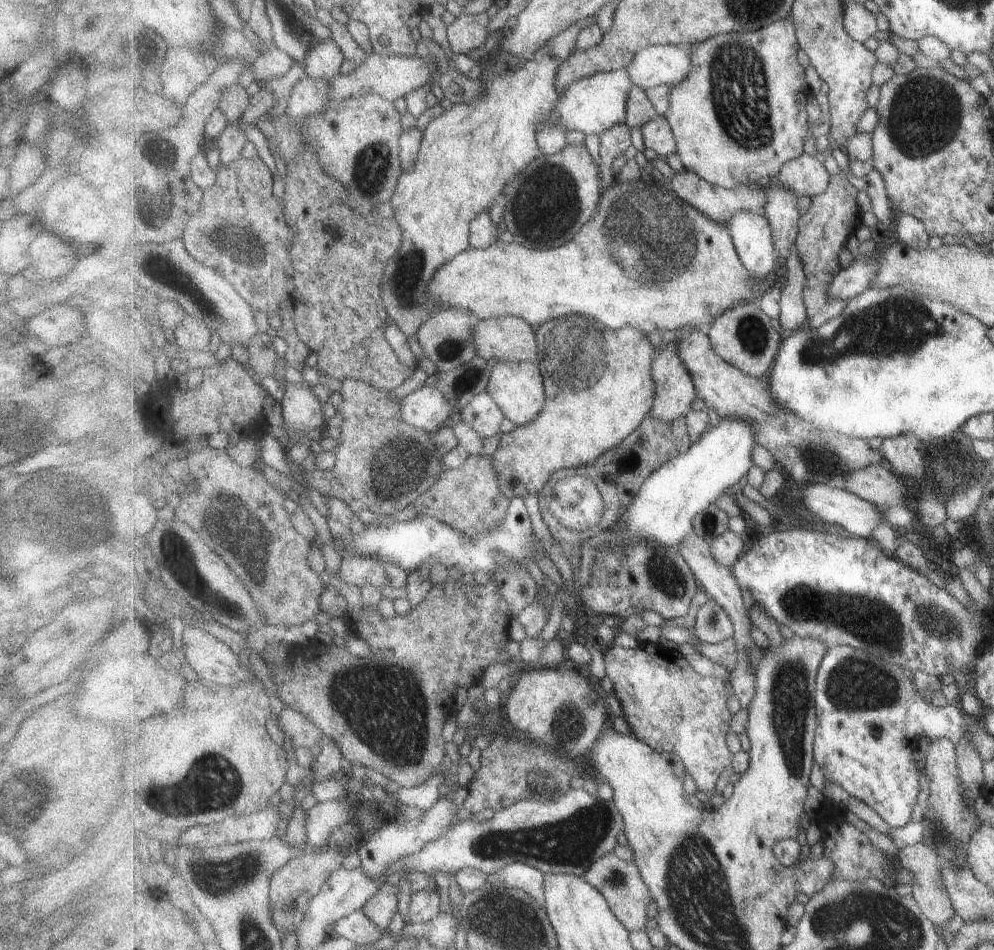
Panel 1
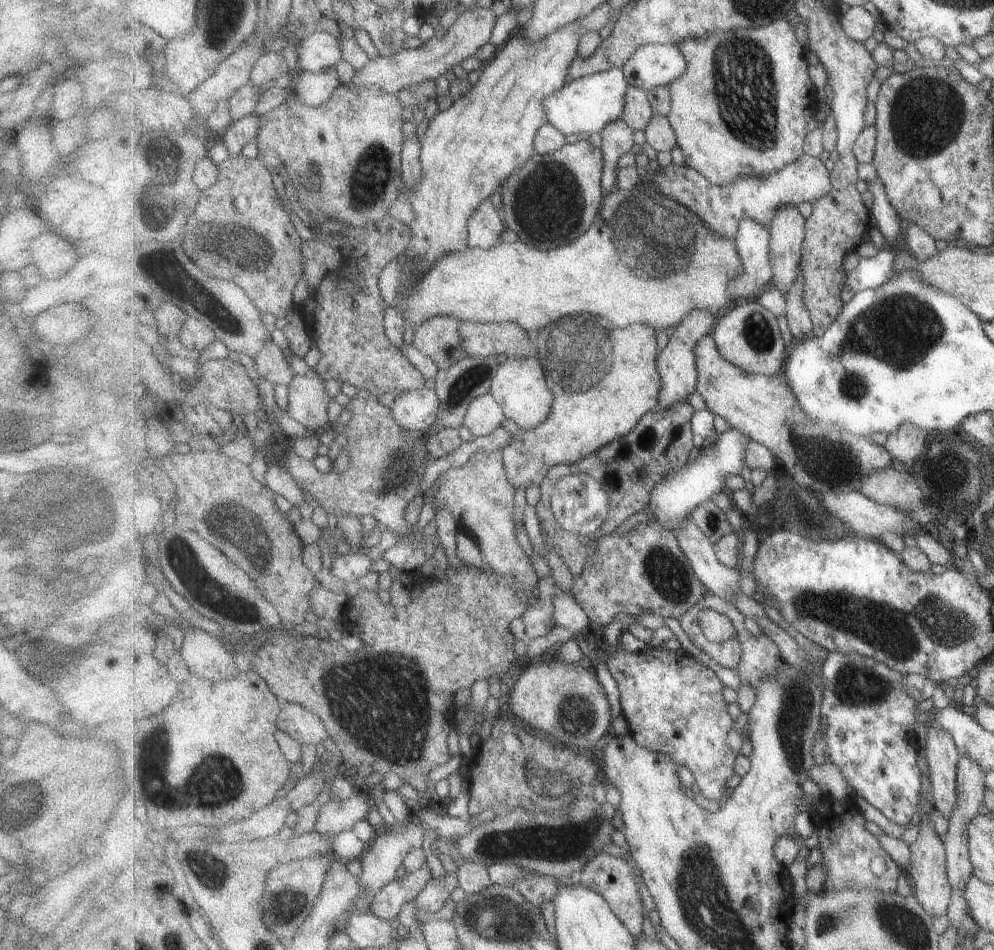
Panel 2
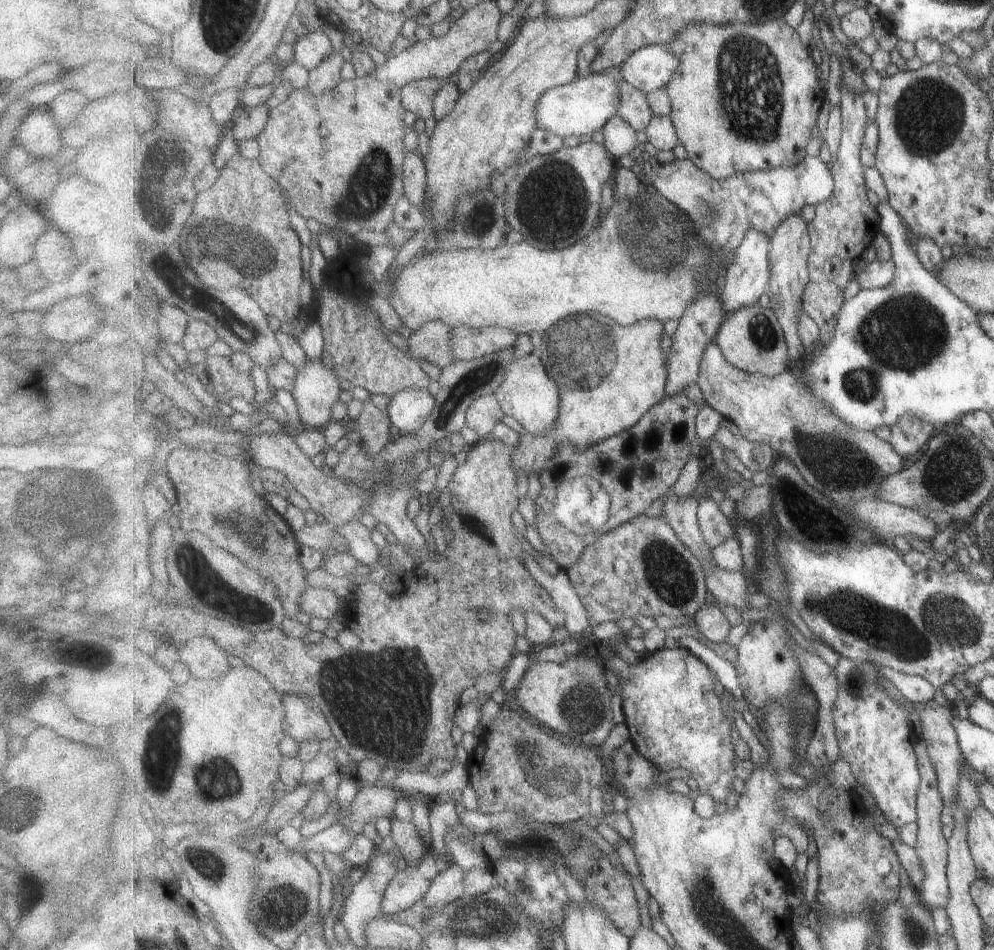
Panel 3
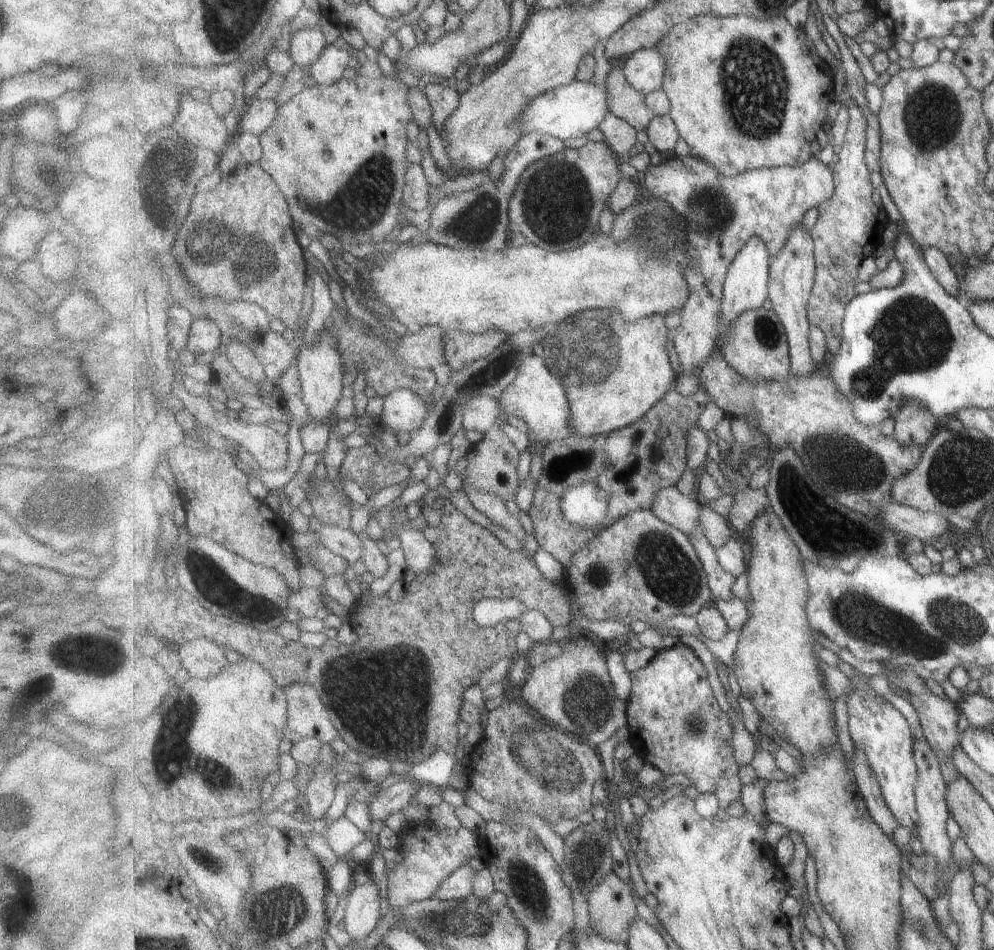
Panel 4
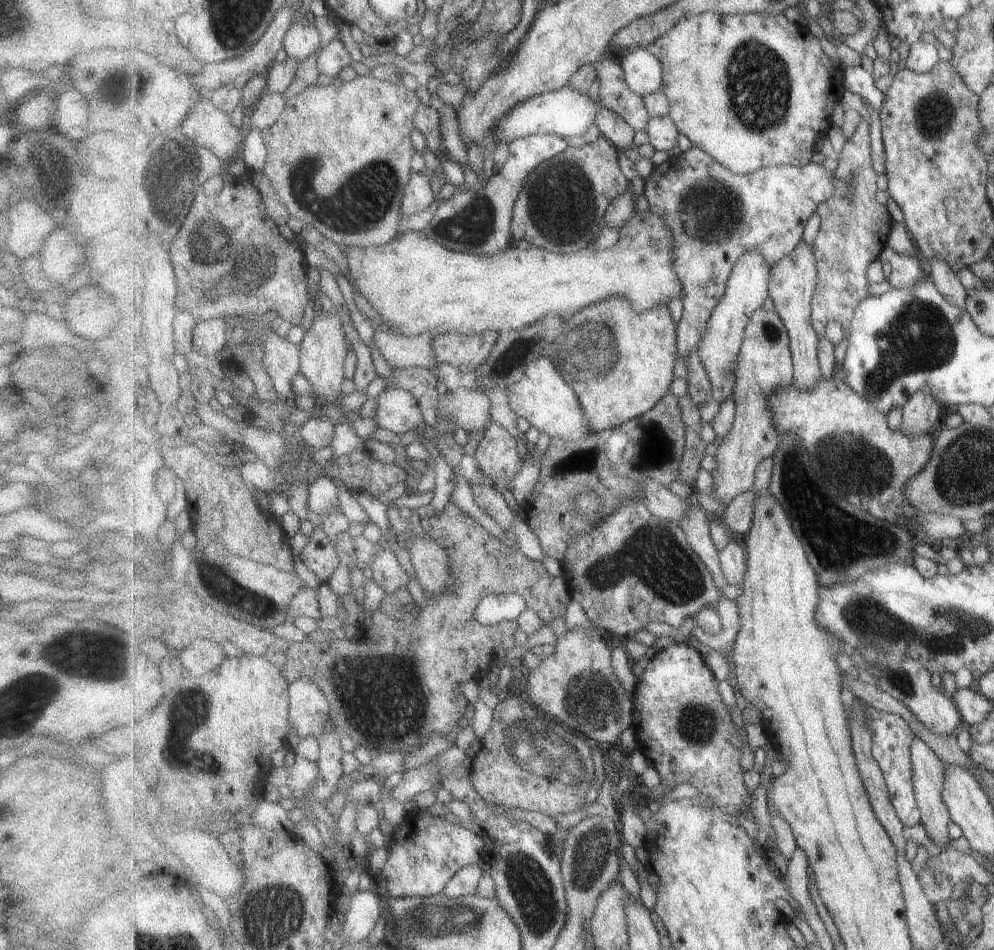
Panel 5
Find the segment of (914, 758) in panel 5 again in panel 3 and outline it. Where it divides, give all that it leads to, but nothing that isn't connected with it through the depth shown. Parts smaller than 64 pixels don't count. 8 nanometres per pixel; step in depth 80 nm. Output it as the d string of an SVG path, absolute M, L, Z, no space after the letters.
M927 743L917 744L917 756L920 765L920 789L918 790L918 841L916 842L916 851L921 859L925 878L921 886L916 888L918 896L926 908L944 907L950 897L950 886L948 883L948 850L949 843L945 834L943 834L943 824L941 823L941 814L943 808L947 808L944 802L944 796L938 784L938 774L928 753Z

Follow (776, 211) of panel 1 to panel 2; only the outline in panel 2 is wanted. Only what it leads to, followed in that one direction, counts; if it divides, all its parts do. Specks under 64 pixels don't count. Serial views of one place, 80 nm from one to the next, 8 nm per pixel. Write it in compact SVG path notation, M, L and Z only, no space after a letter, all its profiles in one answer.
M789 204L779 206L777 214L773 214L773 221L768 225L772 232L772 287L785 293L800 278L805 222L806 219L797 210L797 206Z

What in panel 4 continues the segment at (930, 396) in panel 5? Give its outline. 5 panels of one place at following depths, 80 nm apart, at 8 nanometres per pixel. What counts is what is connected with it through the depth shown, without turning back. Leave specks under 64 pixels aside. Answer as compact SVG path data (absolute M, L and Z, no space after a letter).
M909 401L908 404L903 404L903 408L896 414L895 430L891 436L905 446L925 446L935 434L937 420L932 410L926 409L918 402Z

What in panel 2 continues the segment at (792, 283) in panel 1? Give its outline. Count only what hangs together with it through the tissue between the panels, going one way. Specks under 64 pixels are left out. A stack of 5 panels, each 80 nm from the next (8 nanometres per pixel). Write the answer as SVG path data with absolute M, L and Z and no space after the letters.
M800 272L800 278L793 282L791 290L786 293L785 318L795 340L803 340L813 331L813 322L804 302L805 276Z

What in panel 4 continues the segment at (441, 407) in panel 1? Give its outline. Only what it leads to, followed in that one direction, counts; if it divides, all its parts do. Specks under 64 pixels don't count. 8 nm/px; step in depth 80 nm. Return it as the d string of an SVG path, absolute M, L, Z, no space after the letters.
M399 389L384 397L384 409L380 422L395 434L421 428L431 407L424 398L409 389Z

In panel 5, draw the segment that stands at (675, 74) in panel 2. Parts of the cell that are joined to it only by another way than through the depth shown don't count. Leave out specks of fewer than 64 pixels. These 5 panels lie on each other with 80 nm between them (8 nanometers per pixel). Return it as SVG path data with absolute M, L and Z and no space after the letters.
M647 47L621 54L619 63L627 86L642 97L661 90L664 85L664 67L660 58L651 54Z

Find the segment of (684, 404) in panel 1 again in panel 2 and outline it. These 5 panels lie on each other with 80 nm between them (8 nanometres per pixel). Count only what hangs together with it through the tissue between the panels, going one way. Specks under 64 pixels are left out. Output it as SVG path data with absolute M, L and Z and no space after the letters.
M695 310L691 316L685 318L669 337L668 345L660 351L657 358L657 370L660 372L663 387L660 393L660 405L657 410L669 410L687 400L689 394L696 391L698 384L696 343L701 338L712 333L718 318L711 310Z

